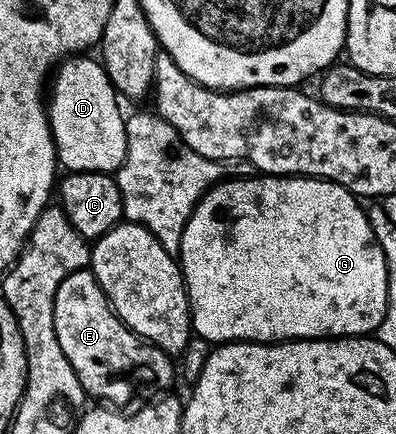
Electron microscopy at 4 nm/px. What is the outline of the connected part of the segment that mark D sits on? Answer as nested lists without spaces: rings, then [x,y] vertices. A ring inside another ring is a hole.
[[[67,58],[58,68],[58,75],[48,103],[49,125],[58,150],[58,161],[65,170],[81,173],[115,174],[125,161],[125,114],[122,115],[118,94],[95,58]]]

